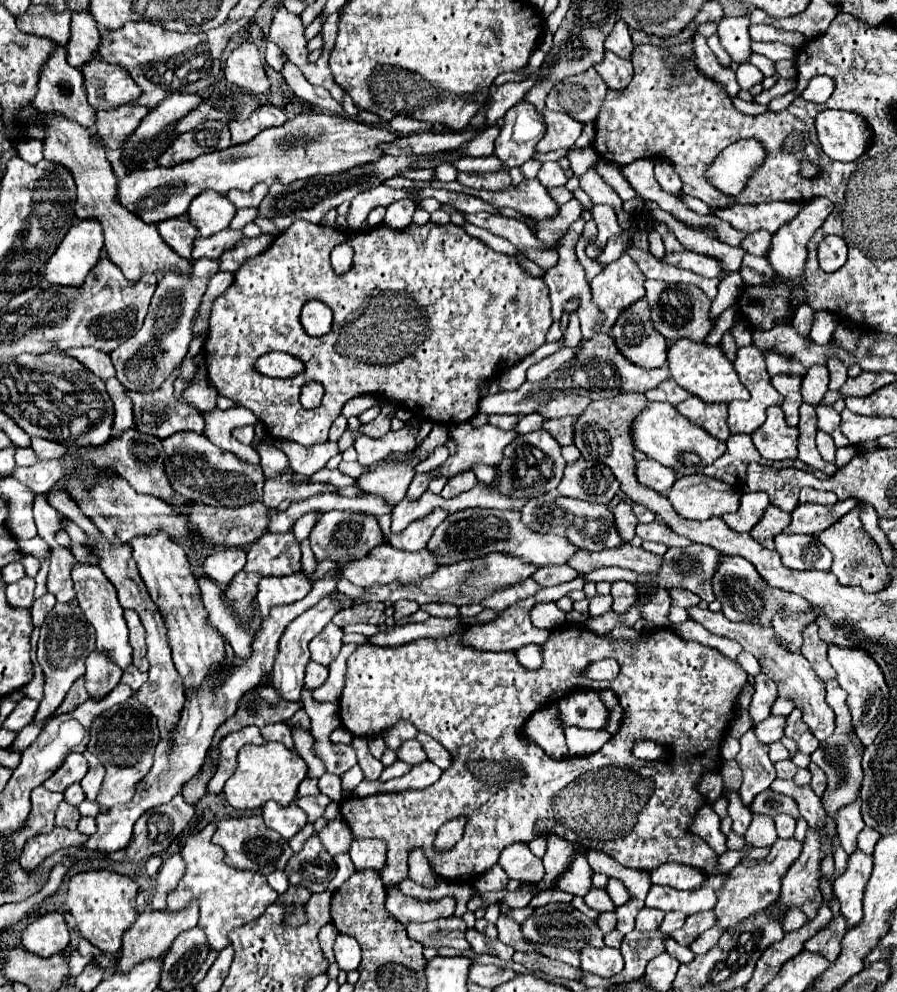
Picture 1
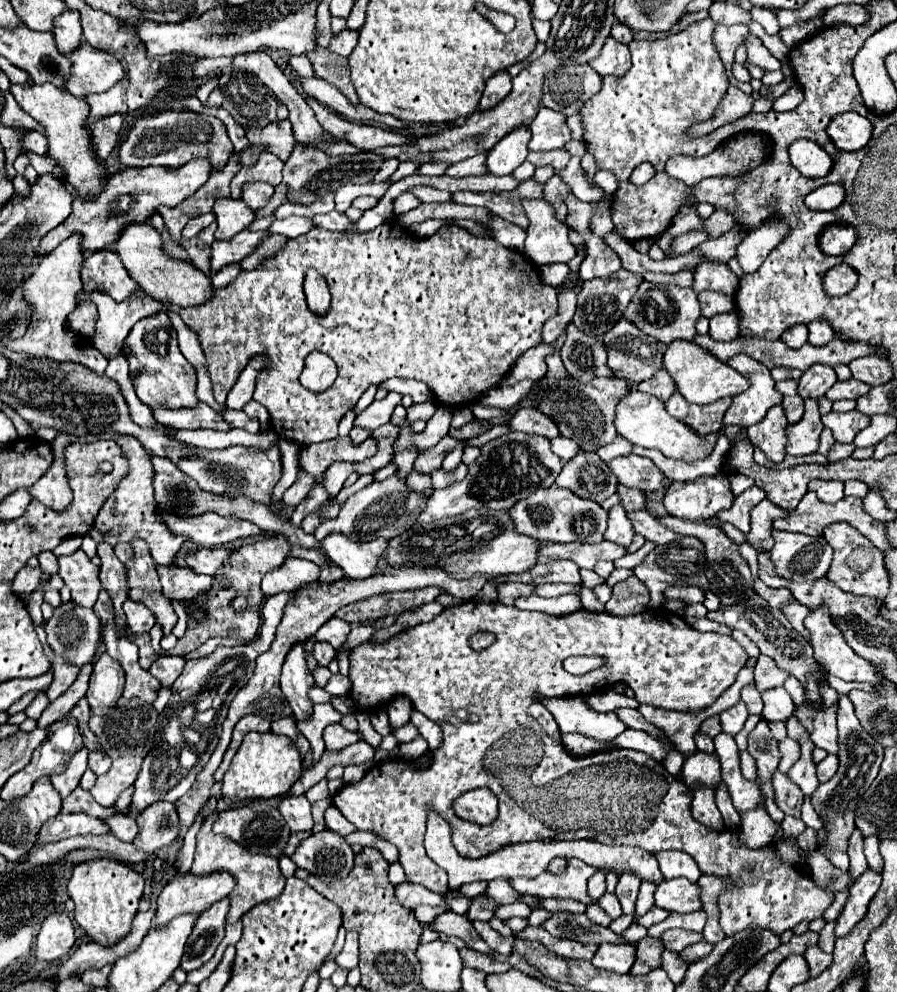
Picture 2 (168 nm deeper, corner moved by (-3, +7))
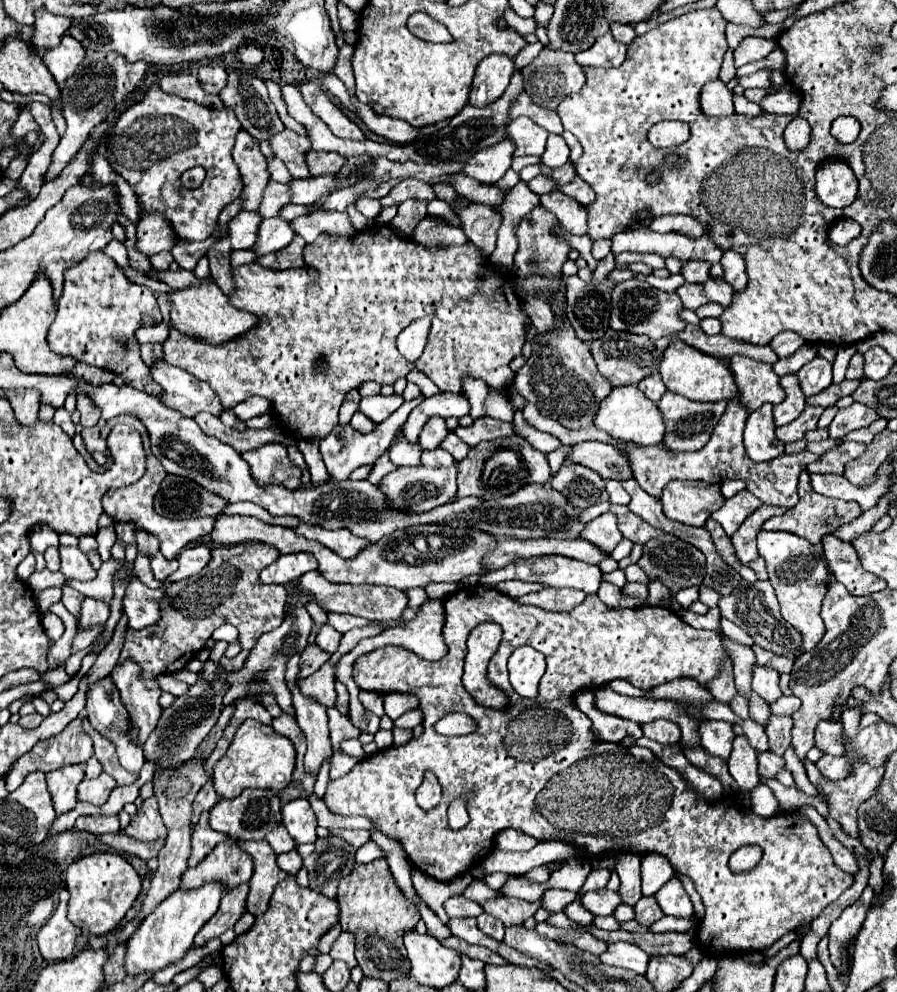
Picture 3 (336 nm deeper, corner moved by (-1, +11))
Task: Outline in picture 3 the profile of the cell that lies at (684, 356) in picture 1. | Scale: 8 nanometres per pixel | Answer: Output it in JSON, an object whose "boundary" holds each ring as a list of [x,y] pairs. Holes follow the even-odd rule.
{"boundary":[[[680,340],[672,342],[664,350],[662,362],[660,362],[660,376],[670,392],[676,392],[676,394],[686,396],[688,400],[696,400],[696,402],[716,402],[716,400],[734,398],[738,394],[734,376],[732,376],[730,368],[724,366],[724,360],[708,356]]]}

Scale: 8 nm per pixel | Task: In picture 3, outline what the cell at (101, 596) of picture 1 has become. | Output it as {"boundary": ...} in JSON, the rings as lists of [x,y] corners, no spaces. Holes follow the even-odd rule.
{"boundary":[[[134,660],[116,664],[112,678],[120,690],[124,706],[130,710],[132,722],[140,728],[140,744],[144,744],[162,714],[162,708],[158,706],[158,698],[162,694],[158,678],[144,678],[140,666]]]}

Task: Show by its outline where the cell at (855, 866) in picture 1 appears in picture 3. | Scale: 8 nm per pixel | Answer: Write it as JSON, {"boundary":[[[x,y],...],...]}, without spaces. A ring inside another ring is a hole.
{"boundary":[[[866,886],[862,896],[854,904],[844,908],[840,918],[836,918],[832,922],[832,926],[828,930],[828,938],[830,938],[828,950],[830,950],[830,960],[832,960],[832,964],[836,964],[836,968],[840,966],[842,946],[848,944],[858,934],[872,902],[874,902],[874,890],[872,890],[872,886]]]}

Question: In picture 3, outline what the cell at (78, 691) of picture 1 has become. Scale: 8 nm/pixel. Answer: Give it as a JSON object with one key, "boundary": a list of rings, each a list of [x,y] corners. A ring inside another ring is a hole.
{"boundary":[[[84,718],[82,722],[84,722],[84,732],[86,732],[86,734],[92,738],[92,742],[94,742],[94,756],[96,756],[96,758],[98,758],[98,762],[102,764],[104,772],[112,774],[112,778],[116,778],[118,786],[132,784],[138,776],[128,774],[128,772],[118,764],[118,758],[116,758],[114,746],[112,746],[112,744],[108,744],[108,740],[106,740],[106,738],[102,738],[96,730],[92,730],[92,726],[90,726],[90,722],[88,722],[86,718]]]}

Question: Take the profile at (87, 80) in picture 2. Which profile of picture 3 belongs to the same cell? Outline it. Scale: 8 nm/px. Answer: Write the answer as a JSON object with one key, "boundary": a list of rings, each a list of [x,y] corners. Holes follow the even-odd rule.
{"boundary":[[[68,34],[62,38],[60,46],[44,54],[44,64],[48,66],[58,84],[64,84],[66,78],[70,78],[76,72],[82,60],[84,60],[84,46]]]}

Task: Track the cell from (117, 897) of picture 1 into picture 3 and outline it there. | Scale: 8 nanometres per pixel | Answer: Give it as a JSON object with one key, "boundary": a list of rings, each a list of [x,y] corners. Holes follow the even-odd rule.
{"boundary":[[[92,854],[70,864],[66,886],[70,892],[68,918],[74,926],[100,936],[112,932],[118,922],[126,916],[134,900],[142,890],[142,880],[138,872],[118,854]]]}

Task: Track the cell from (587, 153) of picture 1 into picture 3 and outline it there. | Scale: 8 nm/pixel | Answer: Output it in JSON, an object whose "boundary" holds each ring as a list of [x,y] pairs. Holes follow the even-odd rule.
{"boundary":[[[550,134],[548,142],[546,142],[546,152],[542,154],[542,162],[550,168],[558,168],[562,166],[566,160],[570,158],[570,148],[566,144],[566,140],[562,136]]]}

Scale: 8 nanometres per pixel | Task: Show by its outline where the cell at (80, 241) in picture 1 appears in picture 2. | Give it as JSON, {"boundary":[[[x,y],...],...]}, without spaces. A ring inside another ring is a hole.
{"boundary":[[[78,234],[70,236],[68,240],[58,246],[58,250],[52,250],[52,254],[44,256],[32,276],[28,276],[22,284],[22,298],[30,304],[32,308],[32,322],[22,338],[6,340],[4,346],[8,350],[32,356],[32,358],[48,358],[54,362],[78,362],[96,374],[104,374],[108,360],[96,350],[90,348],[90,342],[74,336],[72,332],[66,330],[66,316],[76,308],[78,304],[78,292],[82,290],[82,280],[80,280],[80,266],[84,260],[82,248],[80,248],[82,238]]]}

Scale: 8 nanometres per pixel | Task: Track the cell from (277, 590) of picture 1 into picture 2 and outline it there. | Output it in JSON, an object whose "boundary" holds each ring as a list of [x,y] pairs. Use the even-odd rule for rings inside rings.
{"boundary":[[[288,556],[280,568],[270,570],[262,578],[262,590],[266,596],[274,596],[280,592],[294,592],[302,584],[314,582],[320,576],[320,568],[308,560]]]}

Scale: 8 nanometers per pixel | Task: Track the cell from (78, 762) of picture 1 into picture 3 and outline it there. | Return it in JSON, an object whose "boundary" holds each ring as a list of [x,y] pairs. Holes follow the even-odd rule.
{"boundary":[[[70,764],[56,772],[46,774],[46,782],[52,794],[56,814],[64,814],[76,806],[78,802],[76,790],[82,780],[84,780],[84,764]]]}

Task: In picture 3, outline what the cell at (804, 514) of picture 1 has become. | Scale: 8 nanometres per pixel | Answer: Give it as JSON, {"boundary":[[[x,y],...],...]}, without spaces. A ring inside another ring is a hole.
{"boundary":[[[804,470],[800,474],[800,482],[798,482],[798,496],[800,502],[796,504],[796,508],[790,508],[784,516],[774,516],[770,520],[764,522],[764,530],[782,530],[782,532],[792,532],[796,536],[808,538],[812,544],[820,544],[824,534],[832,534],[832,530],[838,530],[844,524],[850,524],[852,520],[856,520],[858,516],[862,516],[862,510],[856,502],[844,502],[844,500],[832,500],[832,498],[824,498],[820,494],[816,494],[808,482],[808,472]]]}

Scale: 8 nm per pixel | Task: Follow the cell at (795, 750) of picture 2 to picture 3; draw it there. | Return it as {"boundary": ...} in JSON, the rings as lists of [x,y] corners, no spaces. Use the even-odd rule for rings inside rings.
{"boundary":[[[772,714],[772,722],[768,722],[768,726],[766,726],[766,734],[770,740],[770,752],[784,756],[784,752],[788,750],[788,746],[792,742],[790,732],[792,732],[792,718]]]}

